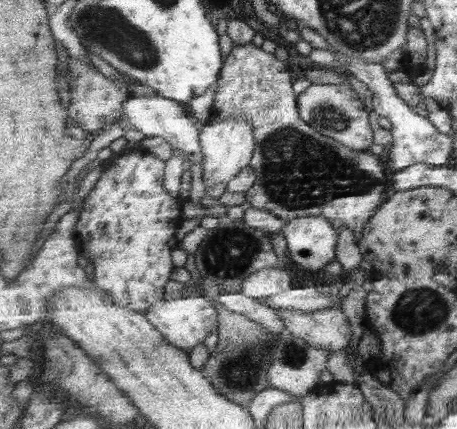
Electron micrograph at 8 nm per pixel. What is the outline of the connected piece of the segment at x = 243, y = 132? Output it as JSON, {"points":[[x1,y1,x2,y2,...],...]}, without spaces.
{"points":[[230,117,219,122,207,123,205,127,202,127,200,138,202,138,204,156,206,156,202,163,202,169,204,169,203,177,207,189,210,189,210,186,214,186,214,184,230,183,253,162,258,140,254,124,248,121,249,119,243,119,243,117]]}

